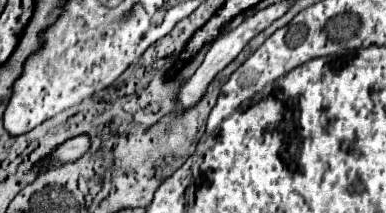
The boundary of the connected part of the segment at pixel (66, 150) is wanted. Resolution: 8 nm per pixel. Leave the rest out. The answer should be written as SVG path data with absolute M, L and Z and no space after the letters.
M78 136L78 138L70 138L68 142L64 142L62 146L58 146L58 150L54 150L52 160L46 160L40 164L42 170L52 168L54 164L66 164L72 160L78 160L86 150L90 148L90 140L88 136Z

